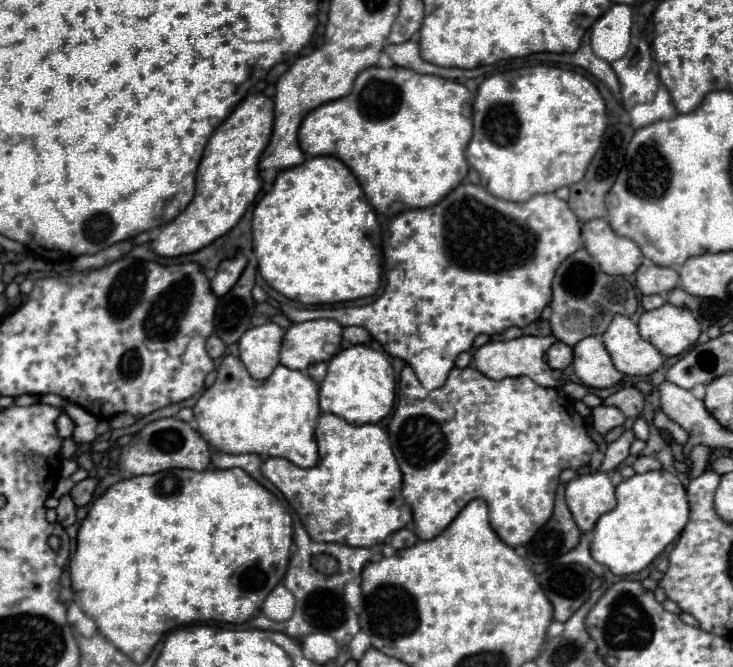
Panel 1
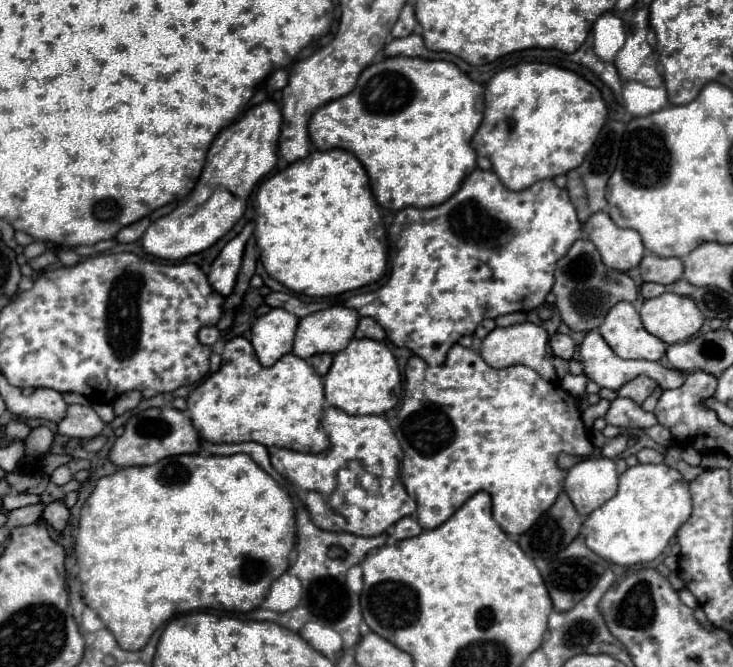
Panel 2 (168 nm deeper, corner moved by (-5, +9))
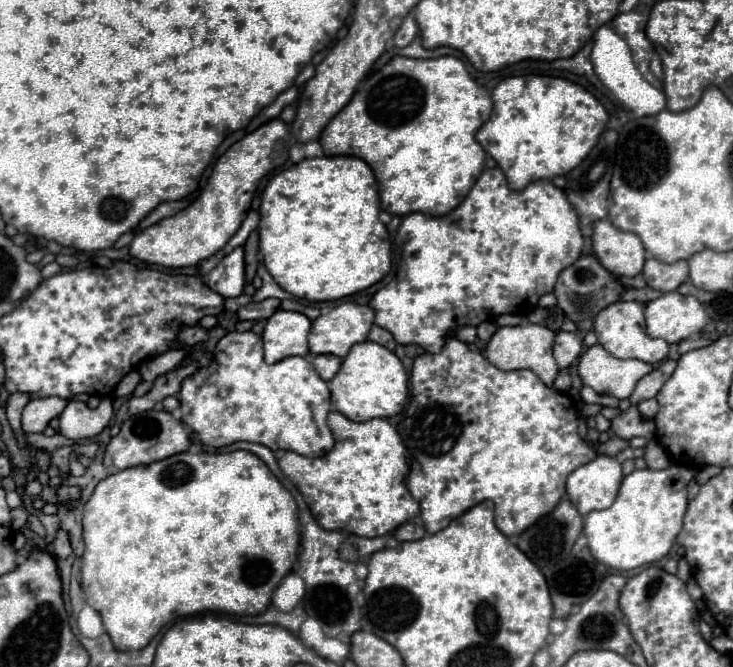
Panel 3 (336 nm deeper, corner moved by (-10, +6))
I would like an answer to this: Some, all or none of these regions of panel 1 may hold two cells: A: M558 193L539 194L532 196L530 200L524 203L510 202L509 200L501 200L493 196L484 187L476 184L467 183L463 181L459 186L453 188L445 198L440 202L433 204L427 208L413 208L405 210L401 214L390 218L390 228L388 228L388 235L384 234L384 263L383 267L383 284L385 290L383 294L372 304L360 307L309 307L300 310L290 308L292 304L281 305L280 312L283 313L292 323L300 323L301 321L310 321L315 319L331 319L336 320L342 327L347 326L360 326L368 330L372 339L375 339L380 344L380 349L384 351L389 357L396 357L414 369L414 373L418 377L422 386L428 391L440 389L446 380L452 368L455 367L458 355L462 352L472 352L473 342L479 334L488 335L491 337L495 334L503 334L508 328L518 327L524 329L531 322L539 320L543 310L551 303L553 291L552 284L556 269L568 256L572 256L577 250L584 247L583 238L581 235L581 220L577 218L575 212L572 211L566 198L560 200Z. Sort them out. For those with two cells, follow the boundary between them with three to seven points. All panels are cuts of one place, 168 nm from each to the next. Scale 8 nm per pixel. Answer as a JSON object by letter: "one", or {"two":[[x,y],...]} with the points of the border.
{"A":"one"}

